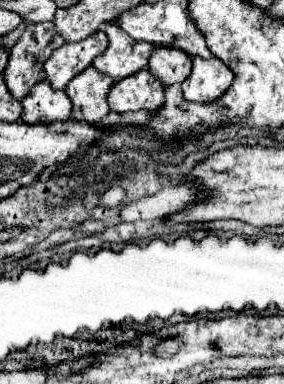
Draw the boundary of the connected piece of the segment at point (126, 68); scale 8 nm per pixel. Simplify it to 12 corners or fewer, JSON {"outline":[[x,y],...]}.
{"outline":[[106,24],[110,44],[92,68],[122,80],[148,66],[154,44]]}

